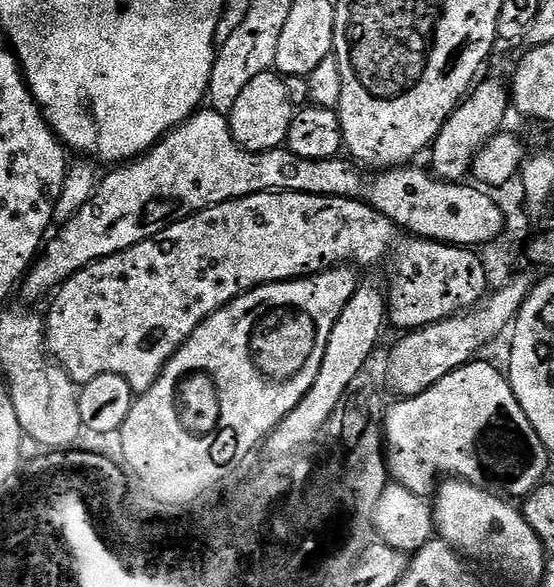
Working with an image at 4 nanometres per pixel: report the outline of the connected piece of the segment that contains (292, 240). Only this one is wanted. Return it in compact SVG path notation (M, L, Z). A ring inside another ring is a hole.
M260 192L244 196L238 200L228 200L222 204L216 204L210 208L189 216L186 220L175 222L167 230L155 234L155 238L147 238L131 250L123 250L119 254L111 254L107 258L97 260L94 264L88 264L83 270L62 284L52 297L53 305L49 308L49 316L45 320L45 339L49 345L51 354L62 367L67 369L69 376L78 386L91 382L91 378L99 378L99 374L119 374L127 378L134 393L140 394L151 390L159 378L161 371L165 369L169 361L185 343L187 338L198 326L211 314L215 314L223 306L227 306L235 298L243 293L258 288L261 284L279 284L283 280L300 280L302 276L313 276L316 272L325 272L329 268L345 266L352 262L354 265L377 264L393 248L397 240L399 229L389 217L382 212L377 212L366 204L364 200L352 200L351 198L339 198L338 196L320 196L319 194L299 194L298 192Z

